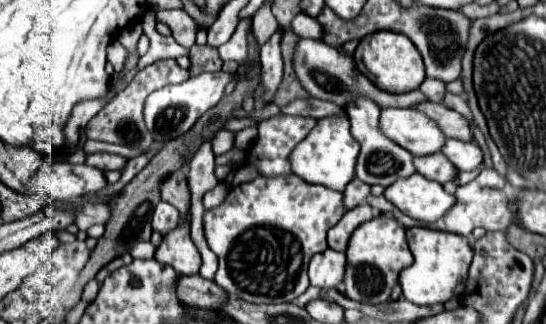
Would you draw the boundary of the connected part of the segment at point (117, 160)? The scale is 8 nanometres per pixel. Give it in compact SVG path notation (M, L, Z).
M94 153L94 155L88 155L86 163L88 165L94 165L102 171L122 171L126 167L126 157L120 157L120 155L110 155L110 153Z

